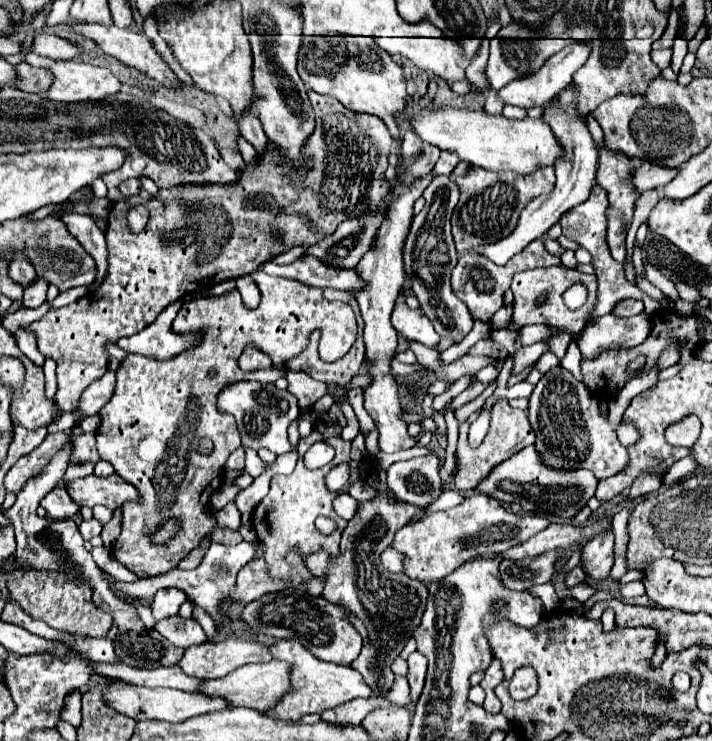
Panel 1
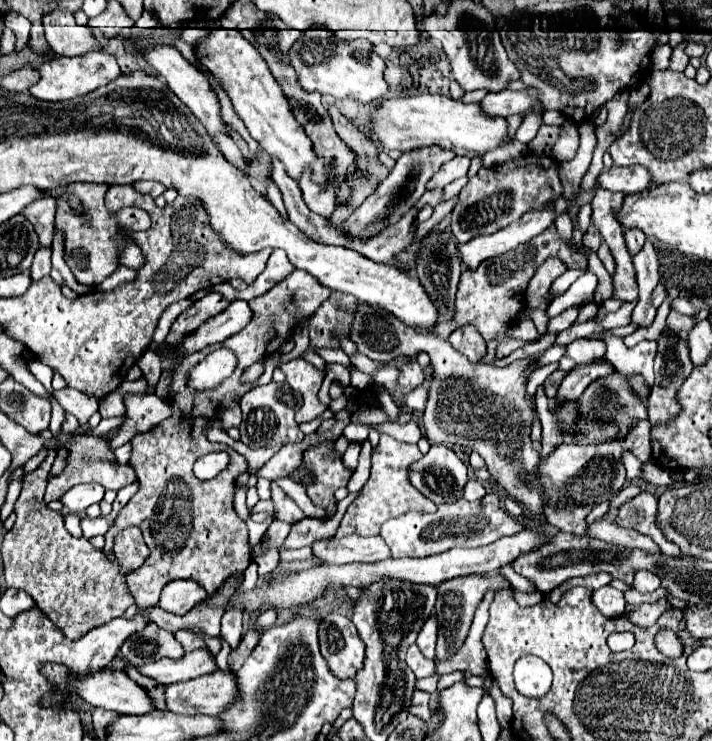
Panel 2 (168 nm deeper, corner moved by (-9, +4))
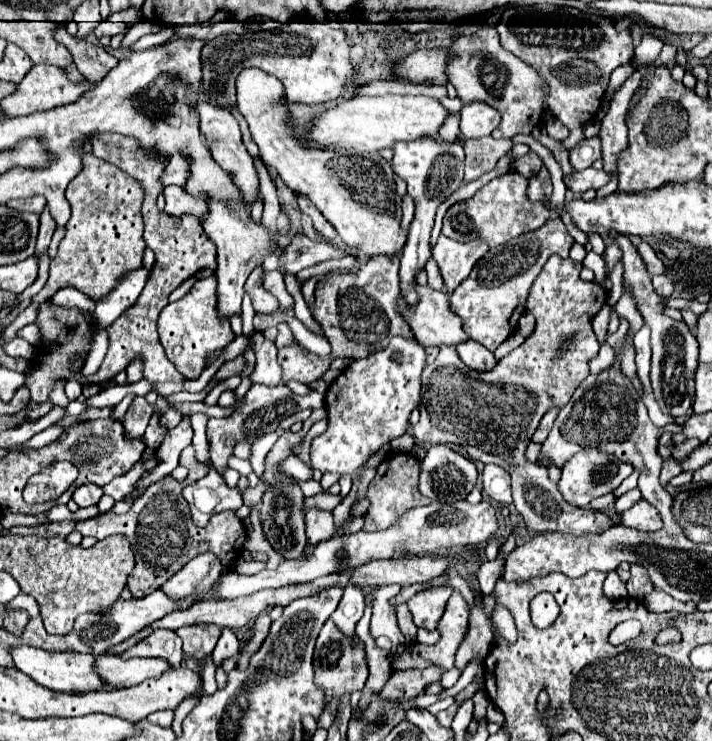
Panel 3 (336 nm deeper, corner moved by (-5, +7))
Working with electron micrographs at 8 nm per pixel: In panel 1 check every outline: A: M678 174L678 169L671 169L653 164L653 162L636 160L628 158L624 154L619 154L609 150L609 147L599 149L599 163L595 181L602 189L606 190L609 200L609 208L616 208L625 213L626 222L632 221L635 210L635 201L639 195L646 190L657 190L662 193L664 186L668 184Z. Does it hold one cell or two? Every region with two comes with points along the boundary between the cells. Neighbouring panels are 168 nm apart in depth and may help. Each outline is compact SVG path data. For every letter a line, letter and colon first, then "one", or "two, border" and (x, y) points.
A: two, border (636, 163), (630, 176), (630, 182), (638, 195)

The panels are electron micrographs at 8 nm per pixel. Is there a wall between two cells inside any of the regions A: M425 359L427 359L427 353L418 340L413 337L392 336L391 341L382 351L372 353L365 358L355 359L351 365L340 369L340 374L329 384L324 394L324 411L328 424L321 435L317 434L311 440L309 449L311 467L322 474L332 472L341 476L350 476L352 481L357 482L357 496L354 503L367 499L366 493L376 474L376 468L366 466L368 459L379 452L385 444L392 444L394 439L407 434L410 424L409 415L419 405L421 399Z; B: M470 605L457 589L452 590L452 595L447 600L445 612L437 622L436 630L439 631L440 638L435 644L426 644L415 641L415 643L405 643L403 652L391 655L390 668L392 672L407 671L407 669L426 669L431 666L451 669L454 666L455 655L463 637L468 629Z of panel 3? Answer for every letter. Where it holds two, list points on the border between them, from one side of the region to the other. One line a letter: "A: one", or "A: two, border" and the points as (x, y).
A: one
B: one

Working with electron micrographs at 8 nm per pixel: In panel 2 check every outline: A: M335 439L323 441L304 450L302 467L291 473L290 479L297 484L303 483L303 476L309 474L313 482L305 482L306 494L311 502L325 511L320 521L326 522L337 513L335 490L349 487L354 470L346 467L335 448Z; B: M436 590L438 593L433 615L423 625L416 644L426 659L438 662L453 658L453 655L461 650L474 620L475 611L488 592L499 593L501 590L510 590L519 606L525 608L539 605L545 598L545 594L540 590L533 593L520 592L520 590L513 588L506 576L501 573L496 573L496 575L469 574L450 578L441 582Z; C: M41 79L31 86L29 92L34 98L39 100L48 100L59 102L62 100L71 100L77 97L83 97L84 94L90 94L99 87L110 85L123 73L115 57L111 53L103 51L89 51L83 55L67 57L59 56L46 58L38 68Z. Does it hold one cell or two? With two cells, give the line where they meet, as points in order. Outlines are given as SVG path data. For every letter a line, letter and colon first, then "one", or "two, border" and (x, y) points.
A: one
B: two, border (433, 613), (437, 627), (435, 640), (436, 660)
C: one

